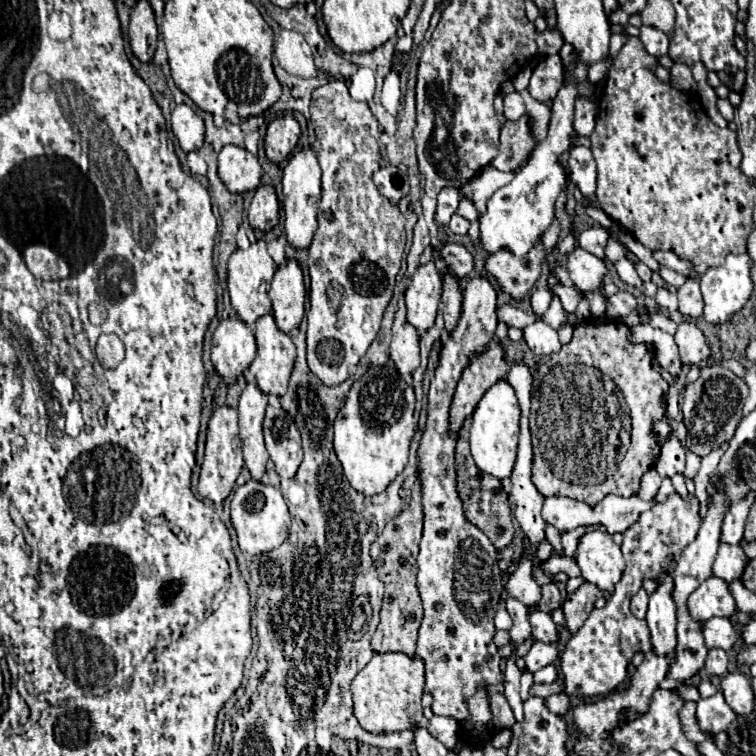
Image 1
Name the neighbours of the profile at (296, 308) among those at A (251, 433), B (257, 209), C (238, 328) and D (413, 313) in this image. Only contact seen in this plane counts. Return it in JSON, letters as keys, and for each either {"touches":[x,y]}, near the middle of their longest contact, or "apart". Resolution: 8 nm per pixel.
{"A":"apart","B":"apart","C":"apart","D":"apart"}

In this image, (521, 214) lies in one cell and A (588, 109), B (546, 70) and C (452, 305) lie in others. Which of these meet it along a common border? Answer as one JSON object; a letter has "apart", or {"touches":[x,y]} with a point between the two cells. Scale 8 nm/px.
{"A":{"touches":[573,114]},"B":{"touches":[562,84]},"C":"apart"}

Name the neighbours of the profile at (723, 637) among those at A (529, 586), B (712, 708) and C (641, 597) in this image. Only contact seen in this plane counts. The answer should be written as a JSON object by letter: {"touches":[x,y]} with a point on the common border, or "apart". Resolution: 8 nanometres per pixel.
{"A":"apart","B":"apart","C":"apart"}

